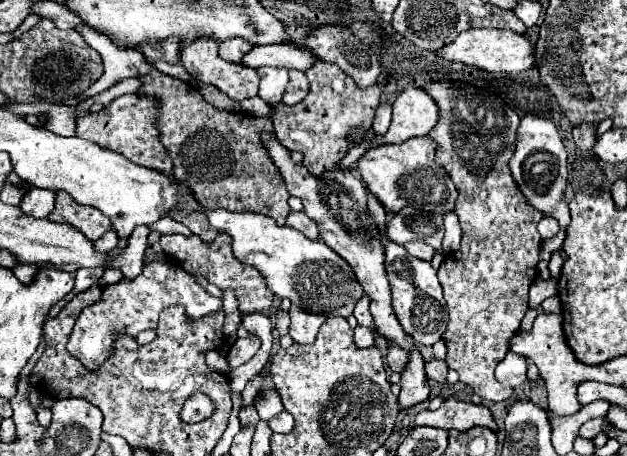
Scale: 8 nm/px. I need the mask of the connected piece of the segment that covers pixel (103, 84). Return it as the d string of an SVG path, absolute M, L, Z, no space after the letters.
M88 27L78 29L78 31L86 39L86 43L102 55L102 61L104 61L104 75L86 91L88 97L94 97L94 95L110 89L112 85L116 85L122 79L138 77L152 69L140 51L116 47L108 37L102 37L98 31L92 31Z

